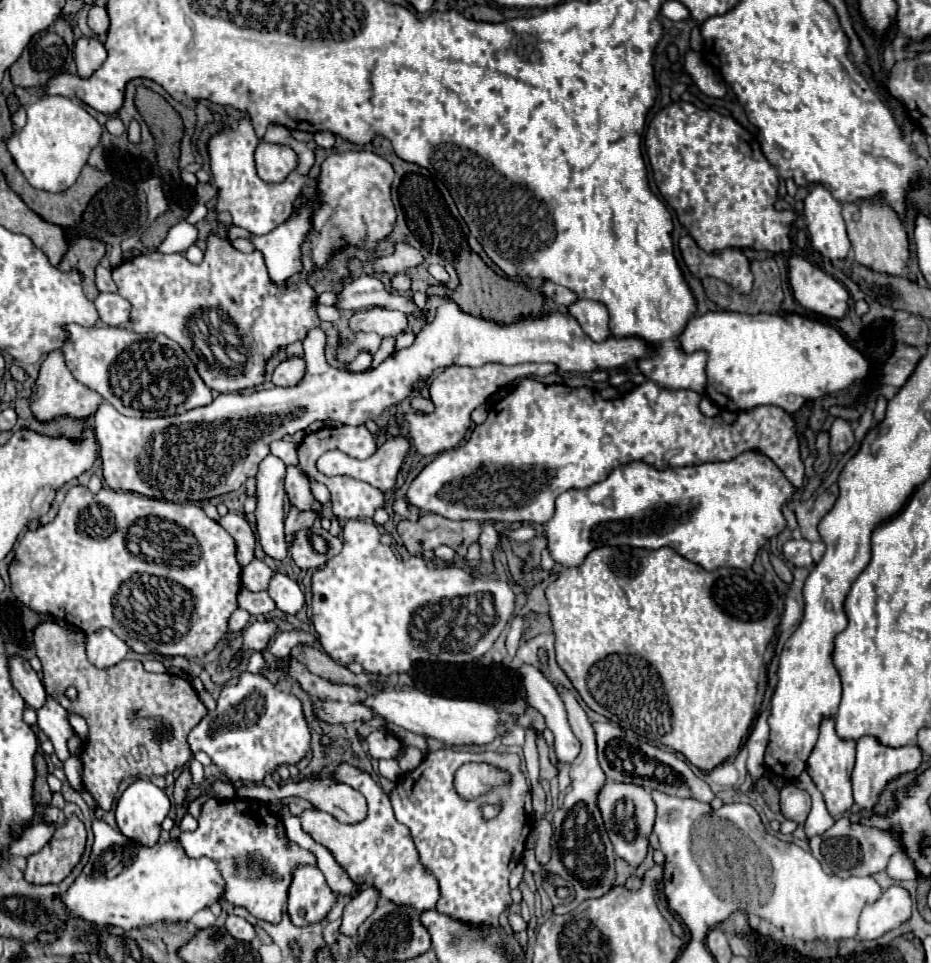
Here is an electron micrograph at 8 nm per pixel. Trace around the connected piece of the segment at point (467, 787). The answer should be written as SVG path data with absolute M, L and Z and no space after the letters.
M465 764L457 770L455 788L463 798L477 798L485 794L491 786L503 784L509 780L509 774L495 770L489 764Z

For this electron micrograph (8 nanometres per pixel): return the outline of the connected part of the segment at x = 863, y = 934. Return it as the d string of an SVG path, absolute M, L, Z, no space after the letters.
M897 884L889 886L889 890L885 890L877 902L863 908L855 938L861 942L881 938L885 932L901 926L911 918L911 906L911 894L905 888Z

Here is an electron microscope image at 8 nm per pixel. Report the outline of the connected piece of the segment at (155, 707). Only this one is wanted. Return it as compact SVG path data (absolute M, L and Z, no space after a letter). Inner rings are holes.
M51 620L35 628L33 642L43 664L47 692L69 714L83 716L89 726L89 740L81 754L83 784L101 810L111 810L123 778L167 776L193 758L187 734L201 722L207 708L189 680L173 674L151 674L137 660L121 660L111 668L99 670L85 656L85 634L69 632ZM69 686L77 688L75 700L65 696Z

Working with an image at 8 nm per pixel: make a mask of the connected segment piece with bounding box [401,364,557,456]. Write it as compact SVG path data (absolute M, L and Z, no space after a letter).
M483 364L479 368L469 368L469 366L449 366L441 374L437 374L431 380L431 400L435 404L433 414L403 414L403 422L407 424L407 438L415 446L415 450L421 456L429 454L441 454L445 450L455 448L471 430L471 412L479 408L491 394L495 394L501 386L515 382L519 378L545 378L549 374L557 372L555 364L515 364L515 366L505 366L505 364Z

